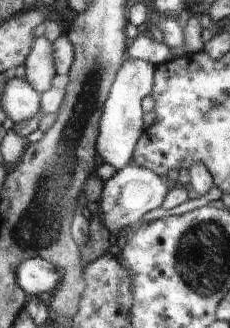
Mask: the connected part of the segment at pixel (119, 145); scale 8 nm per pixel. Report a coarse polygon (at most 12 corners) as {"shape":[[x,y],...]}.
{"shape":[[126,59],[104,103],[97,146],[121,170],[144,133],[154,65]]}

